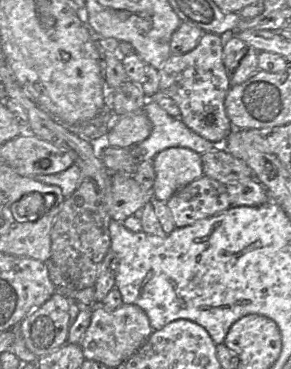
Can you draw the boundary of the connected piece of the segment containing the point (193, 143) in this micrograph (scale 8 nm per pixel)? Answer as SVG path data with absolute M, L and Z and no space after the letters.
M156 101L147 103L144 112L151 122L152 131L145 141L131 147L137 164L153 160L158 153L171 147L189 148L202 155L218 146L191 130L180 117L170 116Z

